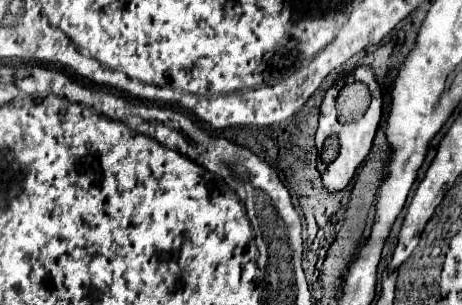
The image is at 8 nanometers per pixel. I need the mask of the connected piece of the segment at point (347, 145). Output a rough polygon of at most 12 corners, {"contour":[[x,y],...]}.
{"contour":[[371,66],[345,82],[367,82],[373,100],[361,118],[341,126],[339,156],[317,164],[329,192],[343,190],[365,160],[383,110]]}

